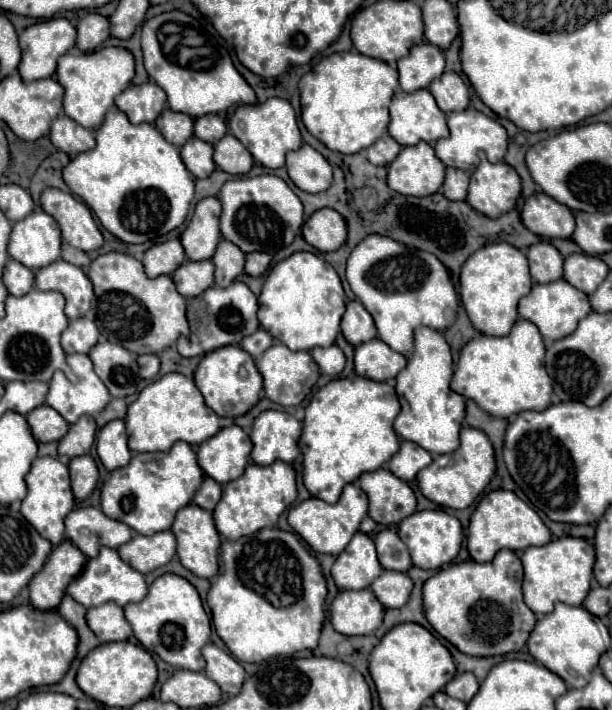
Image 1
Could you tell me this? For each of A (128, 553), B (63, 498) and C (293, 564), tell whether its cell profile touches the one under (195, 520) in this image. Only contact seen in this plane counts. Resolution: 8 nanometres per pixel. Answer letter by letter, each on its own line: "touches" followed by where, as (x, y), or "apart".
A: touches (175, 541)
B: apart
C: touches (217, 559)

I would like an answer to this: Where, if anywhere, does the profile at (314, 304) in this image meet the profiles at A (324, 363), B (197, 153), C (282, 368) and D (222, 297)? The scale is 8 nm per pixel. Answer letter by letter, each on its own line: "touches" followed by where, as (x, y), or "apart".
A: touches (321, 346)
B: apart
C: touches (290, 348)
D: touches (256, 312)

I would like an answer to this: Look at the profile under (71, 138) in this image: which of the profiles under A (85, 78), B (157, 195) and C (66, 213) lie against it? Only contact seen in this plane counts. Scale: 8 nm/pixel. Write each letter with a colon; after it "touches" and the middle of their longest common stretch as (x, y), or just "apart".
A: touches (77, 122)
B: touches (89, 148)
C: apart

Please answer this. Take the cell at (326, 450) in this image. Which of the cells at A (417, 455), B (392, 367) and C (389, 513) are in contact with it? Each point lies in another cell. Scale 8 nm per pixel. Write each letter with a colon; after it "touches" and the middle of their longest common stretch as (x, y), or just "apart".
A: touches (394, 453)
B: touches (374, 380)
C: touches (369, 472)

